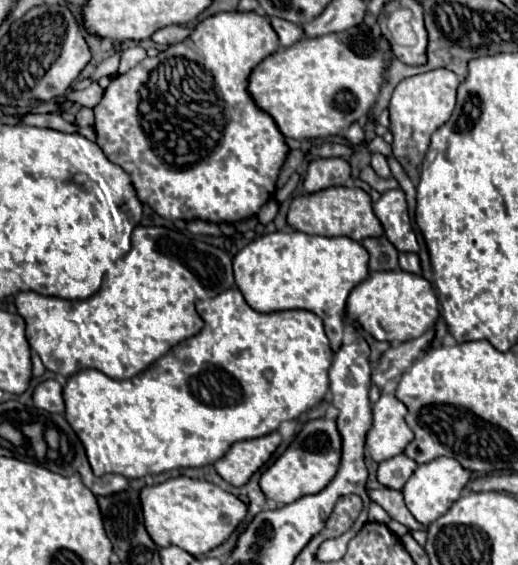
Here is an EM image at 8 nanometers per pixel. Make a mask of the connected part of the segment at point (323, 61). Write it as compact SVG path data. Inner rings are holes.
M349 28L339 34L325 34L317 38L303 38L301 42L295 42L289 48L279 48L275 54L267 56L263 62L253 68L249 74L249 96L257 104L259 110L267 112L281 134L285 138L293 140L307 140L307 138L325 138L335 136L345 126L349 128L353 122L361 122L369 108L373 106L381 86L383 86L383 72L385 72L385 60L383 52L389 50L389 44L379 34L379 30L369 32L367 28Z

